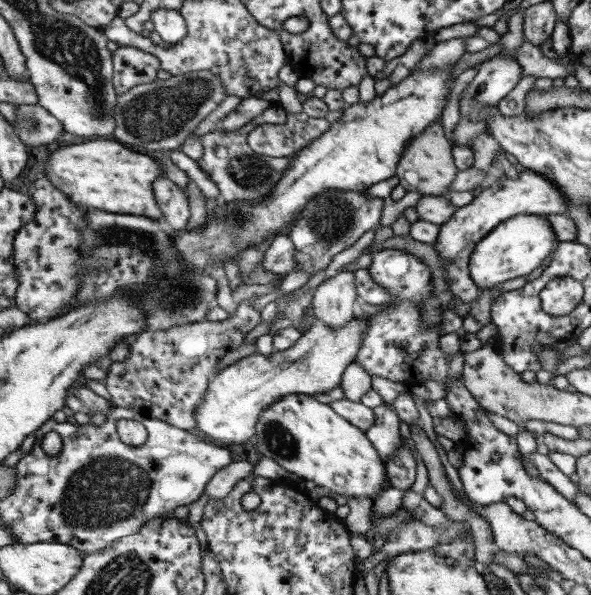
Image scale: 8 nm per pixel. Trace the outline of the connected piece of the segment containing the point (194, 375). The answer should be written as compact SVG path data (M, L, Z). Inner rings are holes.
M255 295L255 297L251 297L251 299L247 299L247 301L243 301L243 303L240 303L239 307L237 307L237 314L235 315L235 317L229 316L227 319L225 319L221 322L210 321L210 320L207 321L207 320L203 319L203 321L195 322L192 324L173 326L173 328L169 328L169 330L155 330L153 332L149 332L149 331L143 332L141 335L139 335L139 337L137 337L137 339L135 339L135 342L132 345L132 351L130 351L130 355L129 355L128 359L125 359L124 361L119 361L119 362L108 363L108 375L107 375L107 381L106 381L105 385L107 387L108 392L110 393L111 401L113 401L113 403L118 407L124 407L124 408L136 411L137 413L141 413L141 415L149 416L151 419L165 420L165 421L167 421L167 423L173 424L173 427L180 427L183 430L193 429L193 427L197 427L197 419L195 419L195 408L197 408L197 406L199 406L199 404L201 404L201 400L205 400L205 399L203 399L203 396L207 396L207 390L209 390L209 382L211 382L211 379L213 379L214 375L216 375L216 373L217 373L217 362L222 361L221 357L224 357L226 355L226 353L231 353L231 352L237 350L237 348L239 346L241 346L241 344L243 344L243 339L245 339L245 335L247 335L247 333L249 333L249 331L251 331L251 329L253 329L253 327L255 327L255 325L257 325L257 323L261 323L260 311L257 311L252 307L252 300L253 300L253 298L256 298L257 296L258 295Z

